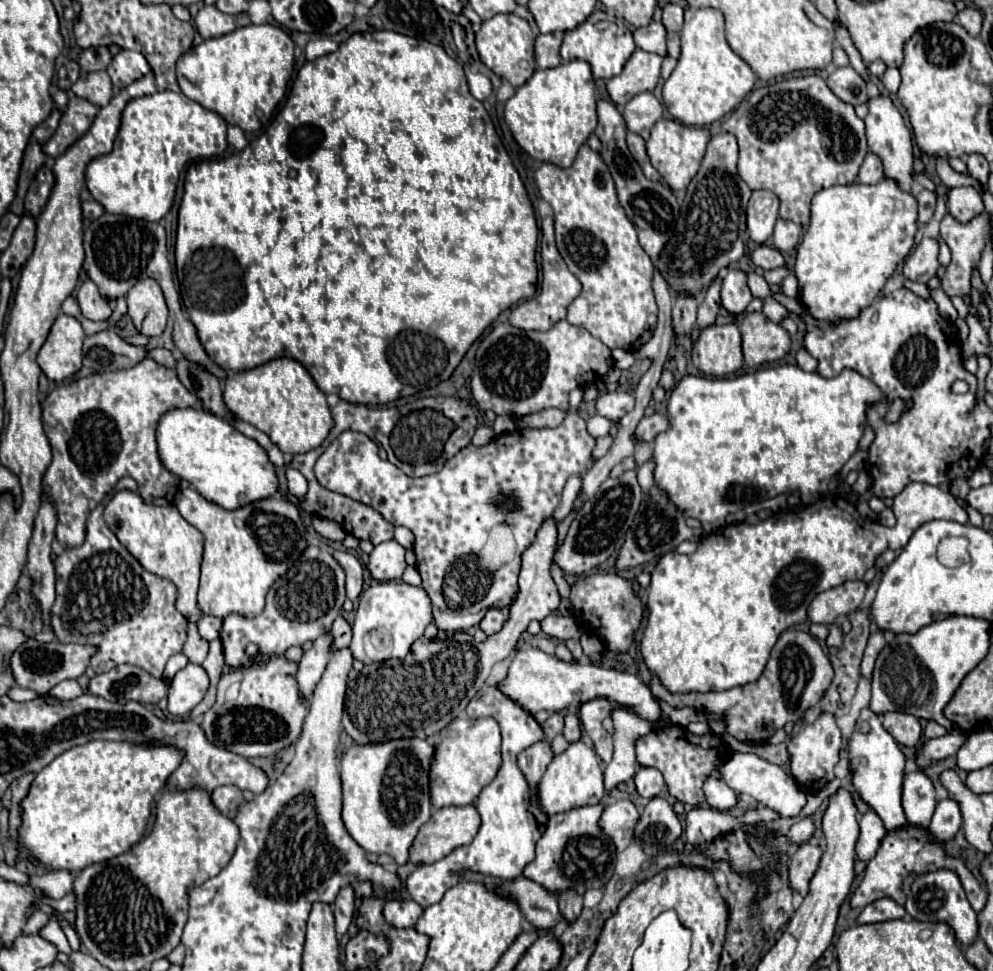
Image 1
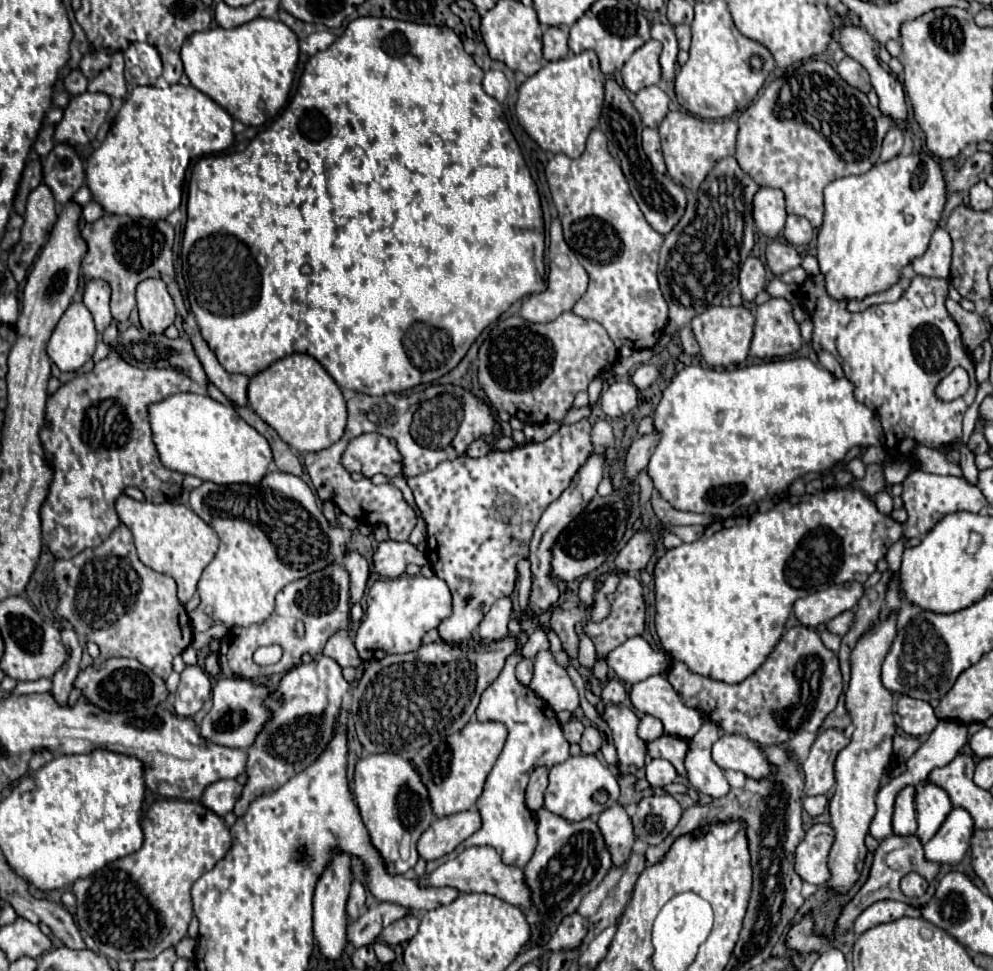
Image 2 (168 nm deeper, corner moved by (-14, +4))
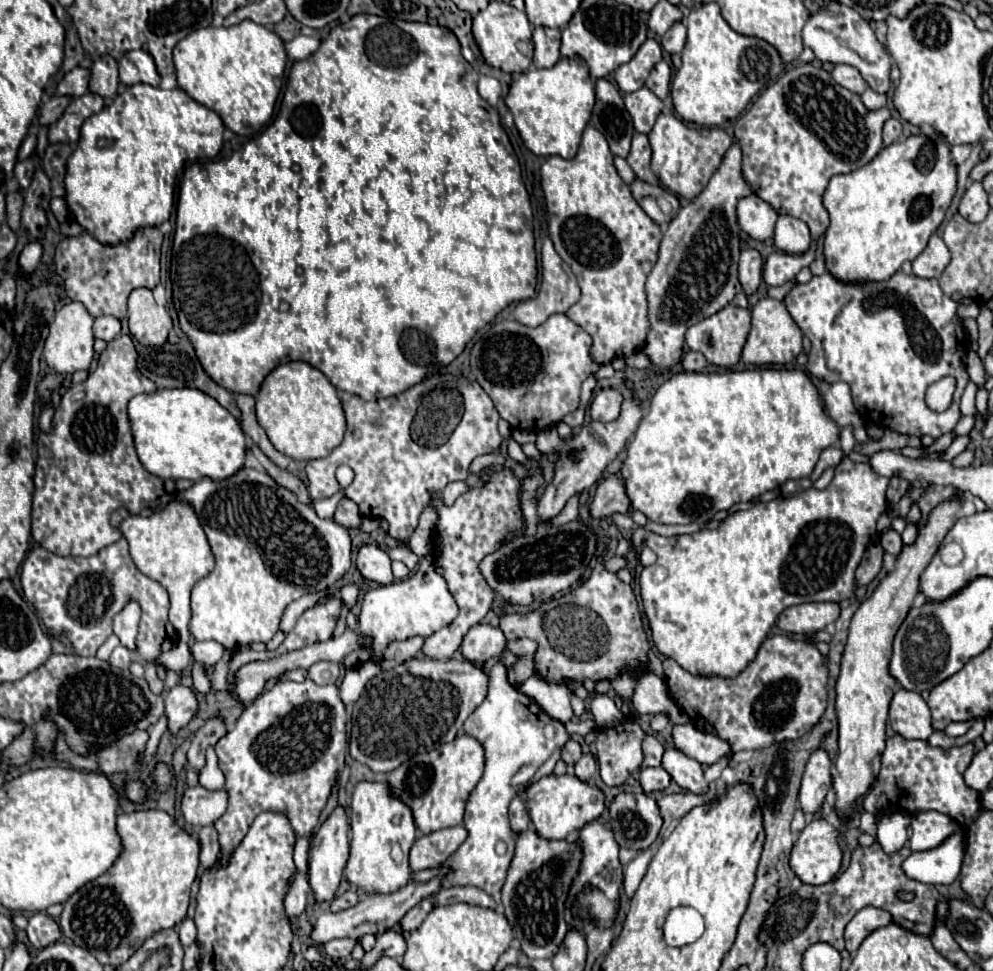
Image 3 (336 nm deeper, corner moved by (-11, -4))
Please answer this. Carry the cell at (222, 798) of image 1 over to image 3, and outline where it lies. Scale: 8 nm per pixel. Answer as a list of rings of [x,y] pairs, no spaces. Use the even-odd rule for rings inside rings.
[[[188,787],[182,795],[182,815],[188,825],[192,827],[204,827],[212,825],[216,819],[222,817],[222,813],[228,807],[228,795],[226,791],[208,791],[204,787]]]

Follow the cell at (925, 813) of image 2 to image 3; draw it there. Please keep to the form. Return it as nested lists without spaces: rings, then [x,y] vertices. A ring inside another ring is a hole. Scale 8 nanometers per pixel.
[[[924,811],[912,817],[912,851],[928,851],[958,831],[958,823],[938,811]]]

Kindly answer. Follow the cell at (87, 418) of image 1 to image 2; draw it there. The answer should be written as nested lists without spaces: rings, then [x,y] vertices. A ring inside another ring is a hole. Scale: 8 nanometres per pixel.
[[[109,353],[107,359],[95,363],[95,369],[83,373],[59,387],[57,393],[47,399],[47,421],[49,429],[43,429],[40,439],[45,447],[45,455],[53,463],[53,483],[45,505],[41,507],[41,529],[43,539],[49,545],[51,553],[57,559],[71,559],[87,547],[101,545],[107,539],[107,533],[119,525],[115,513],[115,499],[123,493],[123,487],[135,485],[145,493],[145,499],[151,503],[175,501],[183,489],[183,473],[163,467],[157,447],[151,439],[149,425],[149,405],[159,403],[175,393],[191,391],[191,379],[177,369],[135,369],[125,361],[119,361],[115,353]]]

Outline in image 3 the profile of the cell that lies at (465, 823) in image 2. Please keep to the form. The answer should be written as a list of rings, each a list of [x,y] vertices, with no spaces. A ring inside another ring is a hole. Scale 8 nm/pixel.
[[[462,825],[422,835],[410,849],[410,869],[416,873],[442,865],[464,843],[466,835],[468,833],[464,833]]]

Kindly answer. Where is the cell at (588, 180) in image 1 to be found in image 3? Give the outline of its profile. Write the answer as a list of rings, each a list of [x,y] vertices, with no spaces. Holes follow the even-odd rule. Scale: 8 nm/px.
[[[586,127],[574,159],[552,155],[540,169],[548,209],[548,231],[556,253],[570,265],[582,297],[566,315],[590,337],[590,355],[596,363],[628,357],[644,347],[648,333],[644,283],[658,259],[662,227],[634,201],[630,187],[620,179],[606,137],[596,127]]]

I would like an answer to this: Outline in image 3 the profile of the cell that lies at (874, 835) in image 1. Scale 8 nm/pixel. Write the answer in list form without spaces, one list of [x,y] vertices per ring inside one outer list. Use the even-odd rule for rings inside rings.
[[[956,721],[956,723],[950,723],[944,731],[946,731],[946,735],[950,735],[950,737],[960,737],[960,735],[964,735],[964,733],[972,727],[972,723],[974,723],[974,721]]]

